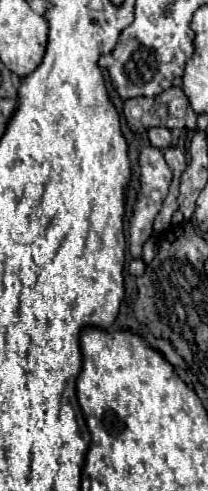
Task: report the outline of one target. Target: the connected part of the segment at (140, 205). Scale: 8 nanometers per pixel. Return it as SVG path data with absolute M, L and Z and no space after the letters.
M143 148L139 152L139 158L137 158L137 164L139 164L139 192L137 192L137 200L133 204L133 214L129 218L129 254L133 258L141 258L143 254L143 244L147 242L147 238L151 236L151 228L153 228L153 220L157 216L157 212L161 210L161 204L167 196L167 190L169 190L169 184L171 184L171 170L163 158L163 152L159 148Z

